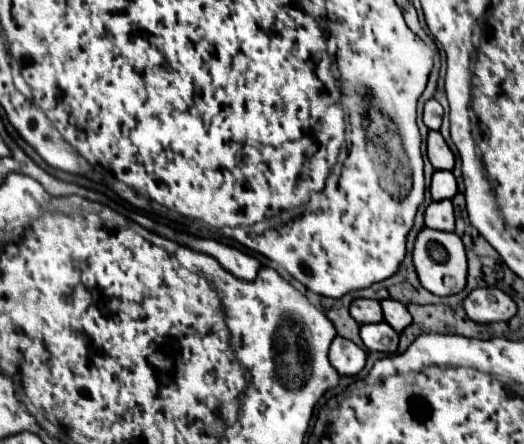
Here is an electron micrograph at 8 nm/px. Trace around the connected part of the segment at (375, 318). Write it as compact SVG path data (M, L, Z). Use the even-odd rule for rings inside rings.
M354 299L350 305L350 315L360 323L380 323L382 321L382 307L376 299Z

